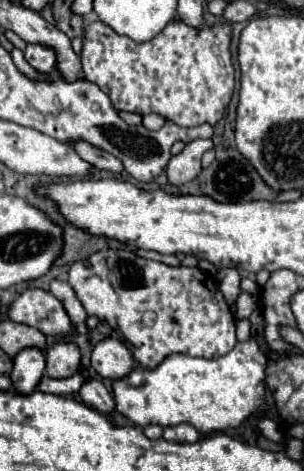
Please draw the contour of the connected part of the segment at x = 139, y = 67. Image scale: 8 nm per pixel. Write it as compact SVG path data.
M97 20L83 30L83 52L81 52L81 64L83 64L83 76L85 80L97 84L111 100L115 110L125 110L125 112L135 112L135 114L159 114L165 120L175 122L177 126L199 126L199 124L211 124L215 126L235 88L235 70L231 64L231 54L229 54L229 36L231 28L229 24L215 24L209 30L195 30L185 26L183 22L175 20L171 22L161 34L157 34L149 42L137 44L135 40L121 36L113 32L105 22Z

